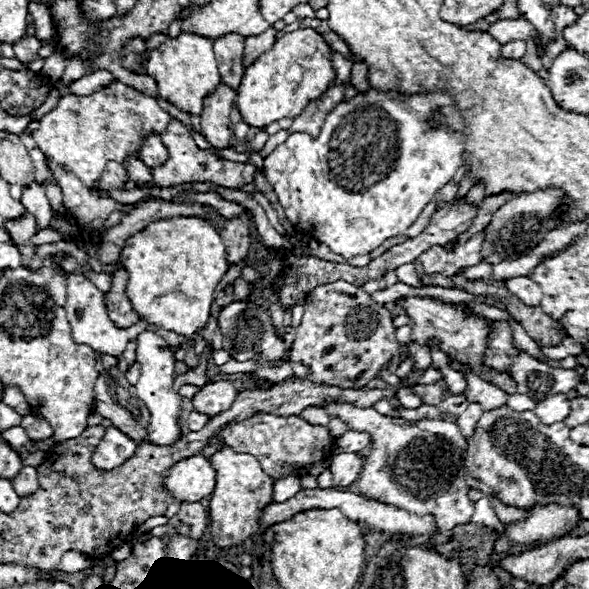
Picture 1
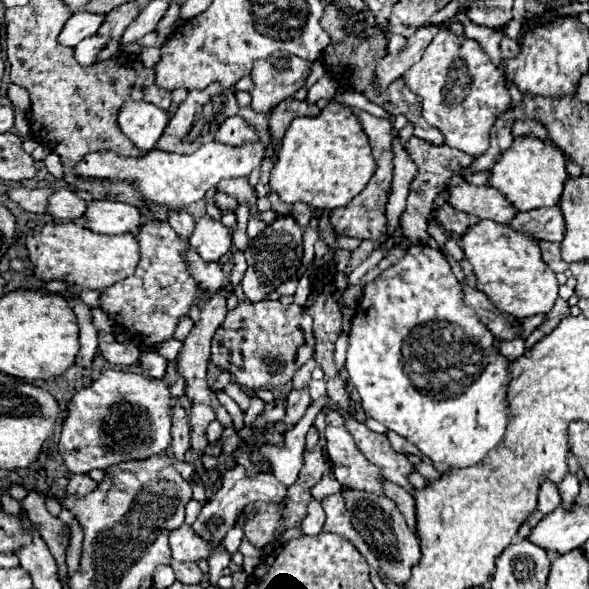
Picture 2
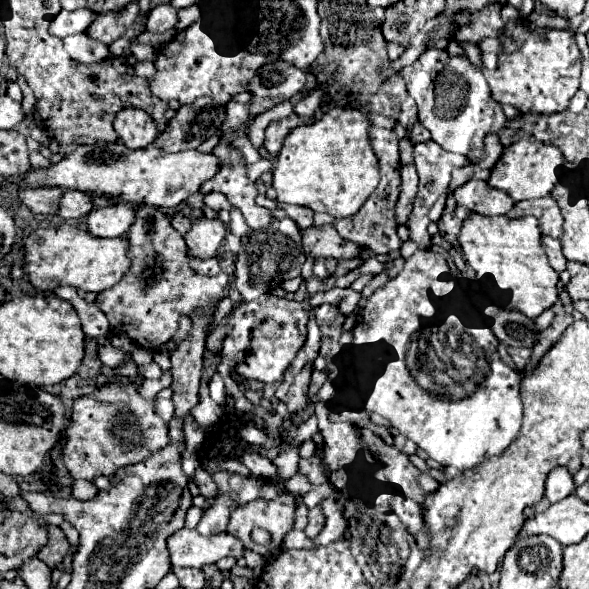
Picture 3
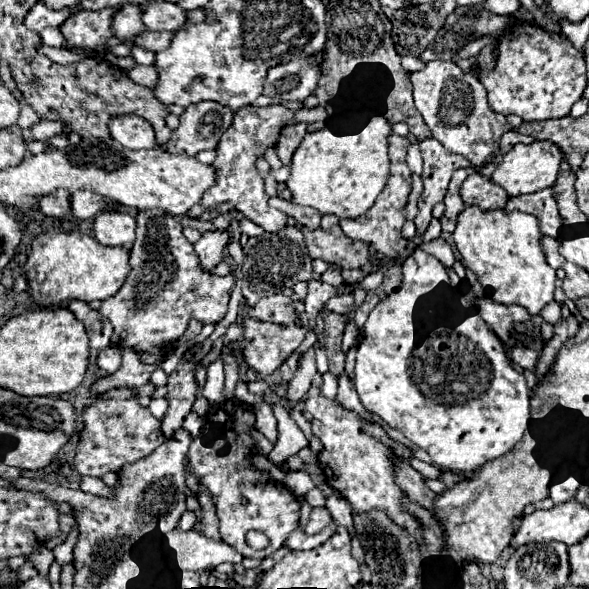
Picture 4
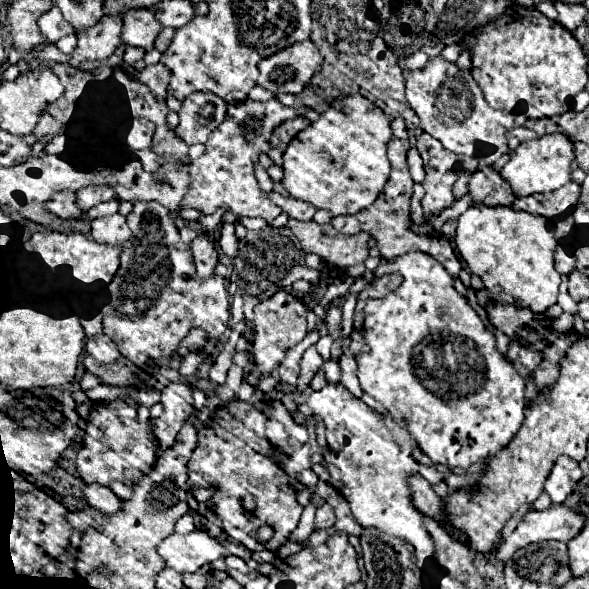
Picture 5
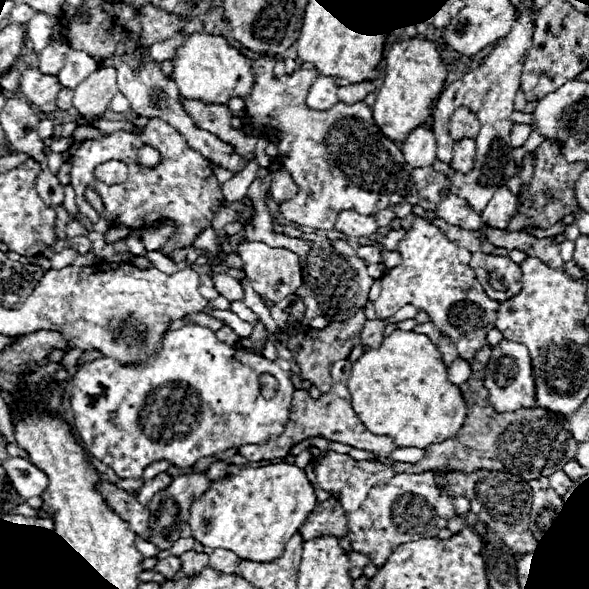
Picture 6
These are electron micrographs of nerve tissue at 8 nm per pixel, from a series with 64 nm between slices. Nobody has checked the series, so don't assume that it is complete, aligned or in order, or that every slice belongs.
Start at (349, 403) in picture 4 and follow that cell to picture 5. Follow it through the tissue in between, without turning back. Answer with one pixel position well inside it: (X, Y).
(349, 370)

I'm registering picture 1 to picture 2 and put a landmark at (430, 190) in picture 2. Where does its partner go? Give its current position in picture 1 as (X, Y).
(210, 160)

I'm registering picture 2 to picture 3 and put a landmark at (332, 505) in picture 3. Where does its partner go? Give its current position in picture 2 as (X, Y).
(335, 500)

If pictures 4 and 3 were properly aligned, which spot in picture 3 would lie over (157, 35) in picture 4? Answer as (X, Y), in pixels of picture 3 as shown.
(162, 33)

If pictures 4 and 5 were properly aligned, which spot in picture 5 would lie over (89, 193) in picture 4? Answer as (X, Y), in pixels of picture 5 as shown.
(88, 192)

